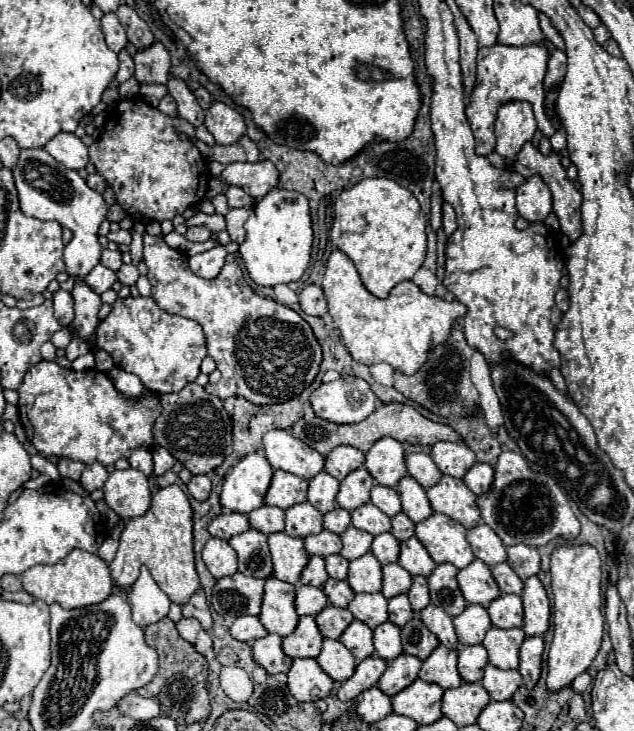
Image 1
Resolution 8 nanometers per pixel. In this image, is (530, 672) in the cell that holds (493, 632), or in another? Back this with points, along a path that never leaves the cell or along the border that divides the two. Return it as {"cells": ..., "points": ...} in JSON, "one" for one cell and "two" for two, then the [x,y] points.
{"cells":"two","points":[[517,670],[517,668],[519,667],[519,650],[522,646],[522,643],[524,642],[524,639],[527,636]]}

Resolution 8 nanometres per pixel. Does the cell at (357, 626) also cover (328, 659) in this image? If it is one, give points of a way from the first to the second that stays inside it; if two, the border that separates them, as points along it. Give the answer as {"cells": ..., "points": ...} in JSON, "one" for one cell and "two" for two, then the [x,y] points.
{"cells":"two","points":[[338,640],[352,652],[357,662]]}

